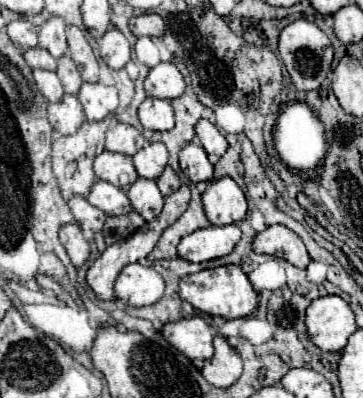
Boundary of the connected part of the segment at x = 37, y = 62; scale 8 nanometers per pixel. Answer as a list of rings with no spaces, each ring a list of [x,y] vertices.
[[[16,46],[20,52],[22,52],[22,56],[26,58],[26,62],[28,62],[28,66],[34,70],[34,68],[42,68],[42,70],[56,70],[56,58],[52,58],[50,56],[50,52],[46,52],[44,48],[30,48],[30,50],[26,50],[26,54],[24,54],[24,50],[22,50],[19,46]]]

